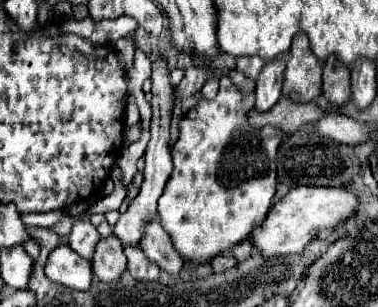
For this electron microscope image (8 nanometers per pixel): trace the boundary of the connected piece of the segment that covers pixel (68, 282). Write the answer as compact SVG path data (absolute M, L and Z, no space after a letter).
M62 243L48 255L44 273L54 283L86 291L92 281L92 263Z

